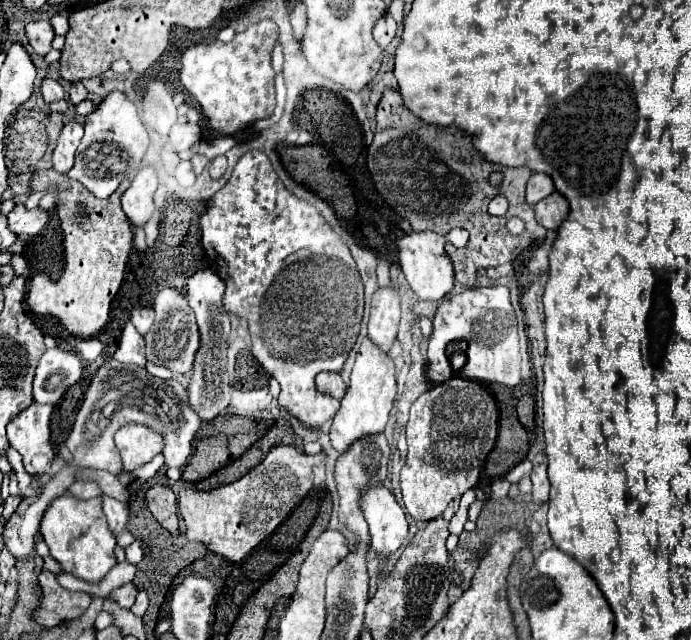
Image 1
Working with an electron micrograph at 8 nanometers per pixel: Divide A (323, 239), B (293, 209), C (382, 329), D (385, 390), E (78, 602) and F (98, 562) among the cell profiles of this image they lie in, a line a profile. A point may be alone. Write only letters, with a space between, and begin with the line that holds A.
A B
C
D
E
F

